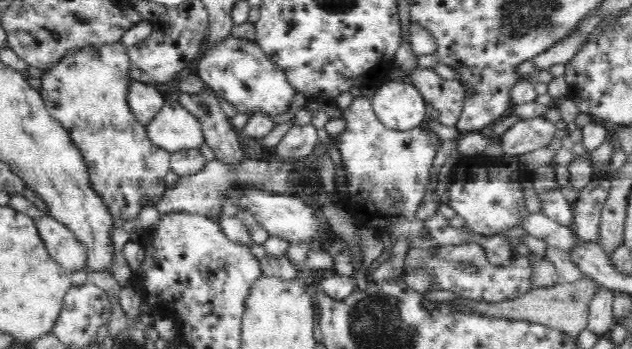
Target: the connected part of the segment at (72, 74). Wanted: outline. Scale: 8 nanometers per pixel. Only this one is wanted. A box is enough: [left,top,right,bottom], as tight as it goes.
[41,42,171,229]

